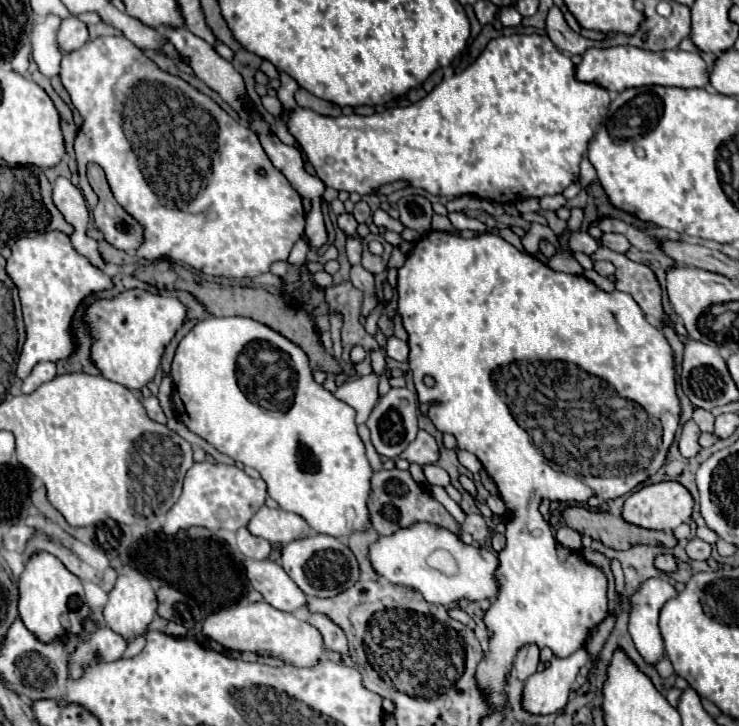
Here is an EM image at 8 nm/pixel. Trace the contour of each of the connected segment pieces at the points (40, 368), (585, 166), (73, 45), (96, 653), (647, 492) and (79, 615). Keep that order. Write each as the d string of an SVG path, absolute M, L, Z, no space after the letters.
M37 363L31 371L31 375L23 381L21 391L23 393L33 393L39 385L43 385L45 381L51 381L55 377L55 363Z
M587 155L583 157L583 161L581 161L581 175L579 175L579 183L583 185L583 187L589 187L591 183L595 183L597 181L597 175L595 175L595 169L593 169L593 165L589 163L589 159L587 159Z
M69 17L61 21L61 27L57 31L57 45L63 53L71 53L81 49L87 43L89 35L87 35L87 27L83 21L79 21L77 17Z
M109 627L97 629L93 635L89 635L75 653L69 655L69 675L81 677L83 665L95 661L95 657L101 657L103 661L115 661L121 659L129 641L123 639L119 633L111 631Z
M663 481L663 483L647 485L647 487L631 493L625 499L625 505L623 505L623 519L627 523L637 525L637 527L667 531L667 529L675 529L681 523L689 521L691 519L691 511L693 511L691 493L677 481Z
M47 551L31 555L19 577L19 615L27 629L45 643L63 633L81 633L81 621L89 615L89 605L85 603L79 577Z

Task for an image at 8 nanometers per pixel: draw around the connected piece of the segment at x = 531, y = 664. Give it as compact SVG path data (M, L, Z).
M535 643L521 647L517 657L515 657L515 671L517 677L523 681L527 679L531 673L537 671L537 663L539 663L539 647L535 647Z

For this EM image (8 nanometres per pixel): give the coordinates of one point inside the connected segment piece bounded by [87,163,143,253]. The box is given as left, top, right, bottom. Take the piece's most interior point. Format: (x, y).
(120, 229)

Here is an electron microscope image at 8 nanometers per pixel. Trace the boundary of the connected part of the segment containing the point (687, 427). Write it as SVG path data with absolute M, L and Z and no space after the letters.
M687 421L683 425L683 431L681 431L681 437L679 437L679 449L681 449L681 455L683 457L695 457L699 451L701 451L701 445L699 445L699 427L695 425L695 421Z

